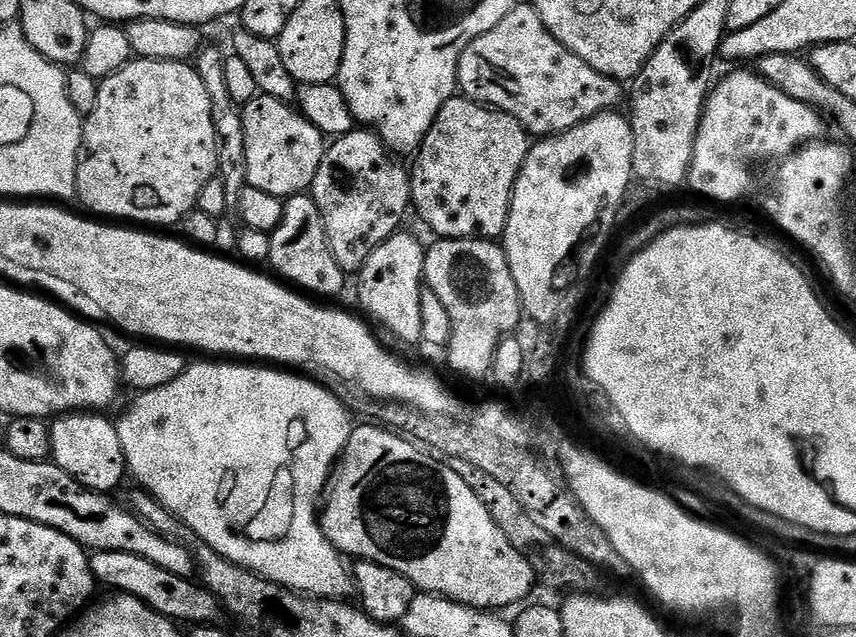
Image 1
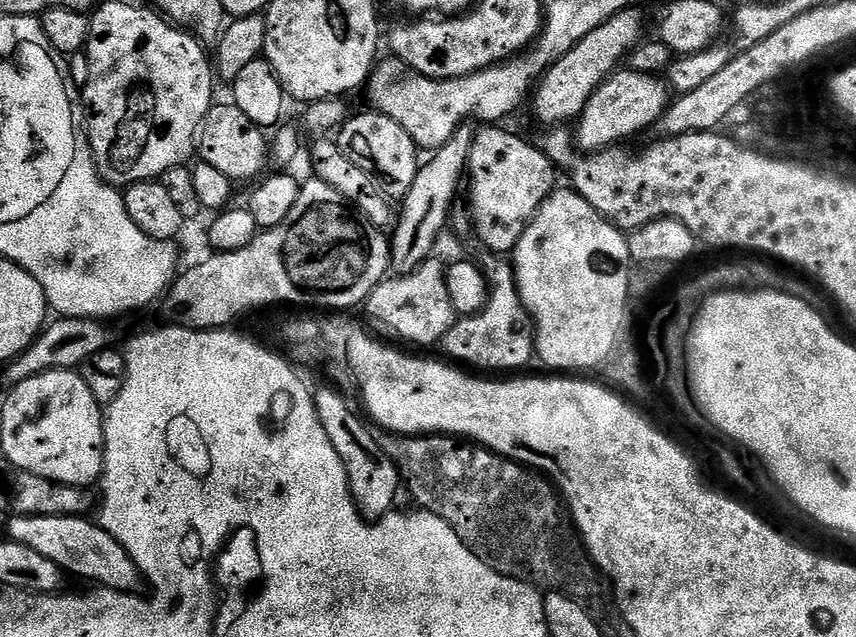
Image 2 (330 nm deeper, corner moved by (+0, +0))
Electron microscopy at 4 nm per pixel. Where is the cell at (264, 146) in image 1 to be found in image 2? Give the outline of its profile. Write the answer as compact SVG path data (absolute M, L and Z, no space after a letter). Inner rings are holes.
M216 102L200 126L198 156L203 163L214 166L214 170L222 170L226 178L240 182L250 179L251 176L259 177L265 171L264 163L267 165L270 160L270 140L265 129L250 122L250 118L246 118L246 114L242 114L236 104Z

